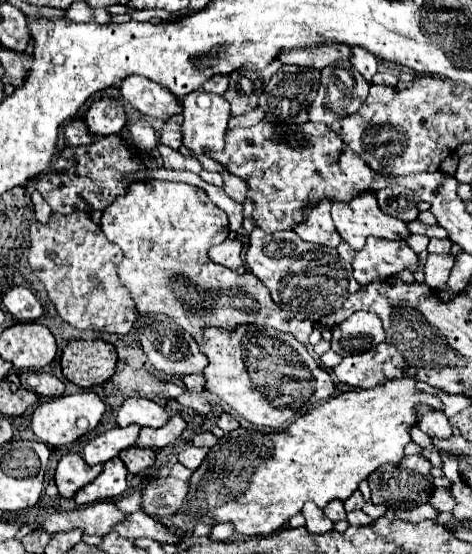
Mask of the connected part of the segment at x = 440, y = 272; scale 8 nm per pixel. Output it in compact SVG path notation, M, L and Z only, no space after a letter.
M429 255L427 263L425 263L425 283L437 291L443 289L447 285L451 267L453 267L453 257Z

